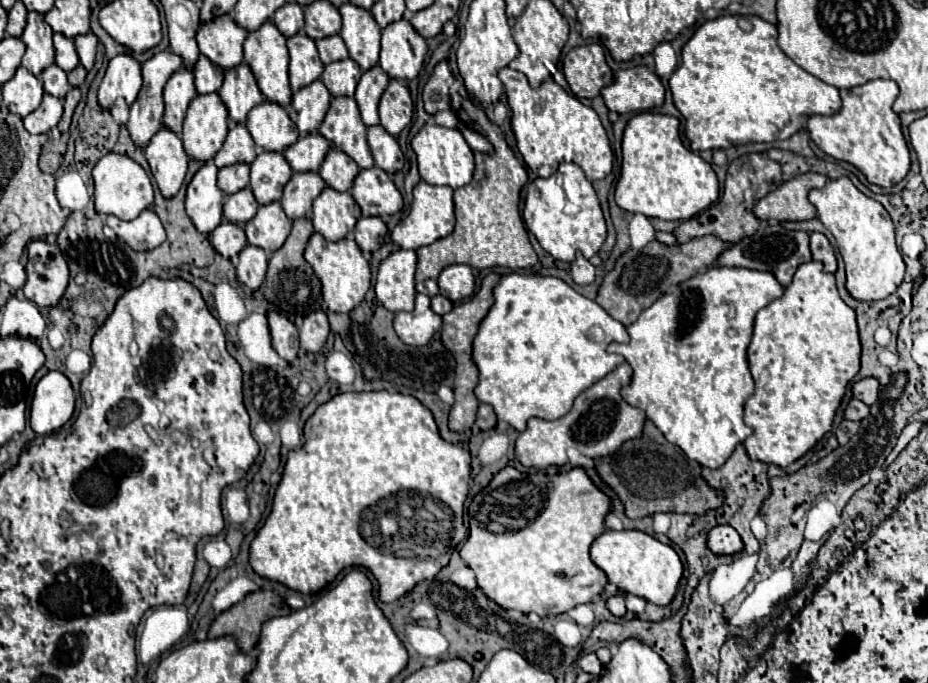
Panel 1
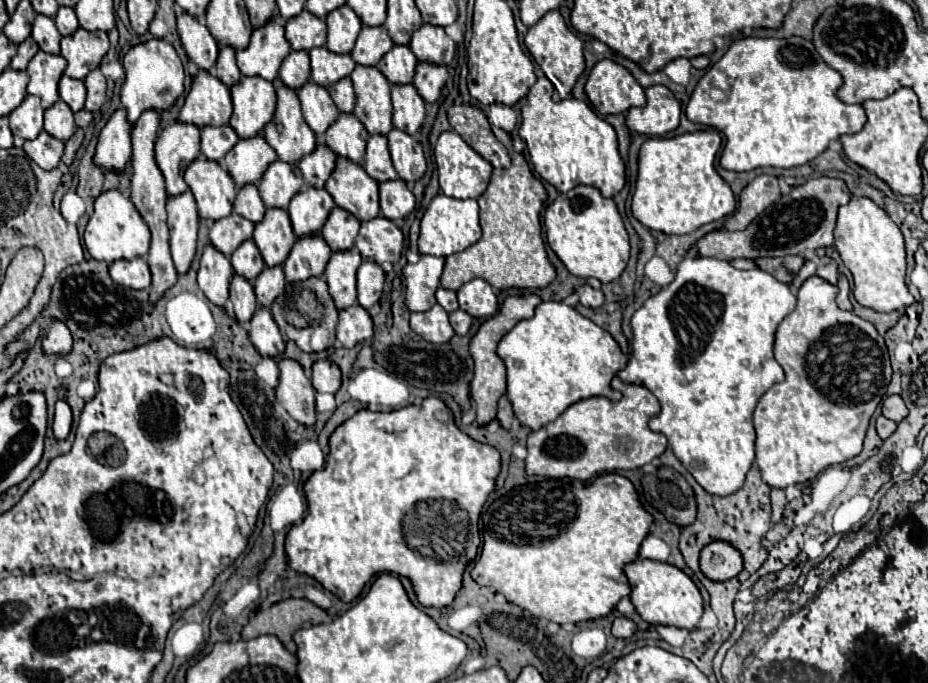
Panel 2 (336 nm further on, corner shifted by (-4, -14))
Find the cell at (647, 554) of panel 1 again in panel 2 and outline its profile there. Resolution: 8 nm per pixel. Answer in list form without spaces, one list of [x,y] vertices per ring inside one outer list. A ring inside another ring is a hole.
[[[635,560],[625,566],[625,574],[631,582],[631,602],[635,604],[641,618],[653,626],[677,626],[685,630],[695,630],[703,614],[703,598],[695,582],[683,574],[679,568],[653,562],[653,560]]]

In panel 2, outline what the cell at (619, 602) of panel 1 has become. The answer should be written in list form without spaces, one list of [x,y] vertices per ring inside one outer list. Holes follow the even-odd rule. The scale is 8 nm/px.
[[[617,618],[613,622],[613,636],[615,638],[629,638],[635,632],[635,622],[629,618]]]

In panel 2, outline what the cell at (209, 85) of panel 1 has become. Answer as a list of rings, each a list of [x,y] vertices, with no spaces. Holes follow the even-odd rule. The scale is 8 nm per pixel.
[[[229,126],[201,130],[201,154],[211,162],[221,162],[235,144],[237,134]]]

